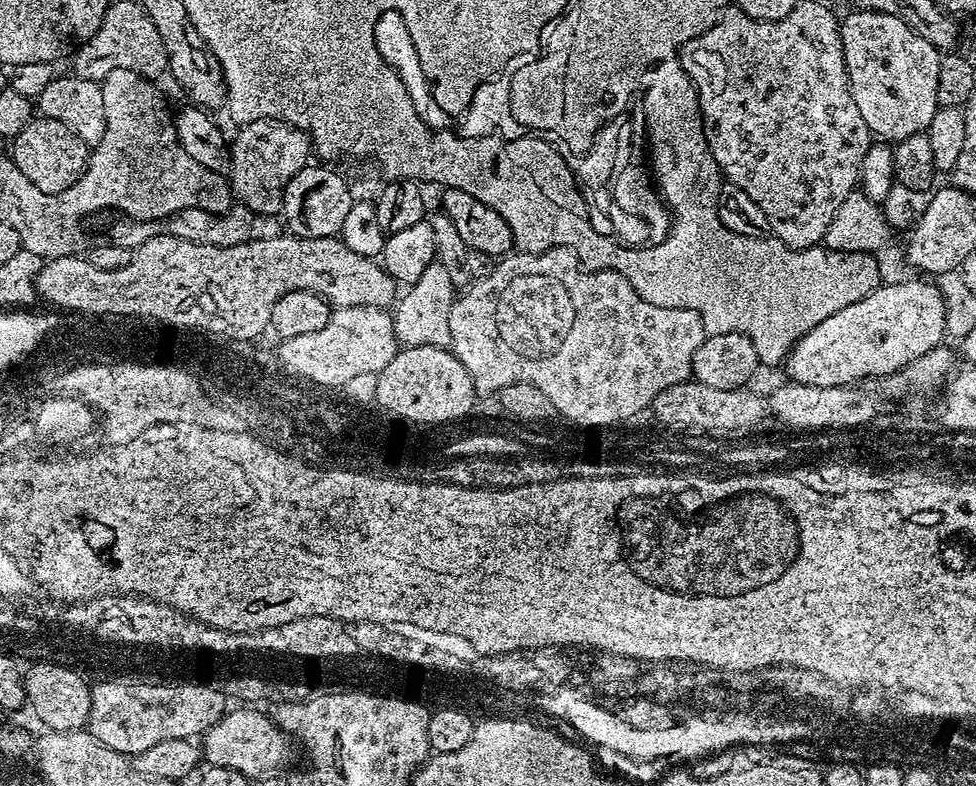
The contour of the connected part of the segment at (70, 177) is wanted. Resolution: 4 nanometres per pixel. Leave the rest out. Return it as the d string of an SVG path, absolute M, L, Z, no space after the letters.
M37 115L28 123L26 130L22 130L22 134L11 137L10 144L10 158L14 166L18 166L18 170L22 170L22 174L26 174L26 178L30 178L30 182L34 182L34 186L47 196L57 196L70 190L70 186L82 178L88 165L90 146L82 142L74 130L62 126L62 122L54 122L54 118Z

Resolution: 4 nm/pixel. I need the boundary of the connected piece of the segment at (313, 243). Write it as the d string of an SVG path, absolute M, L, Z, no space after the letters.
M157 234L150 237L148 240L143 240L141 244L135 245L130 262L126 266L121 266L116 270L98 270L96 266L92 266L90 261L83 255L63 256L57 260L47 261L41 267L40 273L37 274L34 281L37 297L42 301L45 300L48 304L53 304L56 308L69 308L69 313L77 314L76 312L89 312L89 317L95 318L98 315L113 315L115 312L126 313L144 313L144 315L152 315L161 318L161 320L173 321L176 324L186 324L193 329L200 329L215 333L217 337L228 337L232 341L243 340L249 342L259 341L258 338L265 331L269 331L272 323L272 315L274 314L274 302L278 302L278 298L282 298L282 294L290 294L294 290L306 290L318 294L324 300L328 301L333 309L337 308L383 308L391 309L398 300L397 281L393 280L383 263L379 259L371 256L363 256L362 254L354 254L354 250L350 250L339 238L331 236L330 238L302 238L301 236L293 236L291 234L281 234L278 238L264 238L262 240L251 240L245 244L238 246L206 246L198 242L190 242L183 240L177 236L167 234Z

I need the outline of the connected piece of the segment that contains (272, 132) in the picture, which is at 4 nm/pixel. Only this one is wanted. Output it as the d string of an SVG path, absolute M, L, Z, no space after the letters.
M255 120L243 125L237 132L240 133L236 140L234 136L230 144L230 187L233 197L251 212L279 217L290 178L294 178L294 174L310 162L314 152L312 141L302 130L277 120Z

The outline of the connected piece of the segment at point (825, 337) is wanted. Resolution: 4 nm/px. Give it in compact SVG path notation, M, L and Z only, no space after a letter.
M908 278L901 279L899 284L885 284L881 283L879 288L876 288L870 294L866 294L866 298L862 298L862 302L854 302L854 306L846 306L846 310L838 310L838 314L830 314L830 318L826 318L826 322L818 322L818 326L814 326L814 330L810 330L805 336L800 339L799 343L792 348L788 354L786 361L786 369L793 381L797 384L805 384L806 386L842 386L843 384L849 386L859 385L860 380L868 380L871 376L884 376L890 378L895 372L900 372L908 364L914 363L918 358L922 358L930 350L941 347L943 336L946 336L946 329L948 326L948 315L946 314L946 306L944 299L940 293L939 287L935 283L929 282L924 278L916 278L920 280L908 280Z

